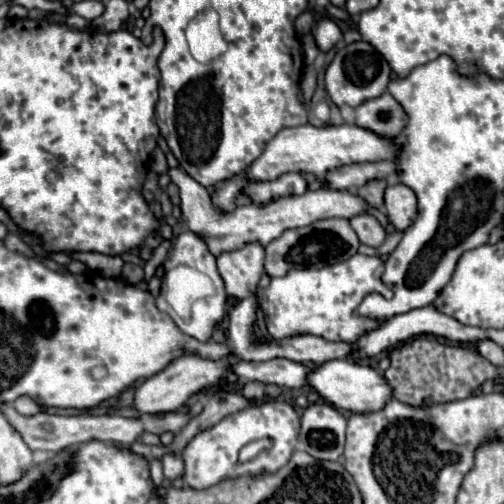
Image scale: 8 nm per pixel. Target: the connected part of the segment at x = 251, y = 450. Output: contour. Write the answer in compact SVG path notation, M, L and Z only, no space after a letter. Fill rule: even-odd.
M256 440L256 442L250 442L248 446L242 448L242 452L240 452L240 460L242 460L242 462L252 460L262 448L268 448L268 446L270 446L270 440Z

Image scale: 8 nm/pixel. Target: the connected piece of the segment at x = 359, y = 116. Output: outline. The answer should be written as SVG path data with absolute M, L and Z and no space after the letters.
M384 92L382 96L356 106L356 124L360 124L360 128L368 128L370 132L380 132L380 136L398 136L404 130L406 112L390 92Z

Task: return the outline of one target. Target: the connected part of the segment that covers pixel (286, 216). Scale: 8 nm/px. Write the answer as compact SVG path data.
M170 168L168 176L180 188L180 200L182 200L180 210L182 210L182 220L186 228L196 234L202 234L214 256L218 256L224 250L240 248L246 242L260 242L266 246L270 240L278 238L288 228L308 226L324 218L354 218L354 216L366 214L366 208L368 208L368 202L352 190L340 192L340 190L320 188L320 190L306 190L300 196L280 196L270 200L264 206L258 206L258 204L240 206L230 214L222 214L212 206L208 190L200 186L194 178L190 178L186 172L182 172L180 168Z

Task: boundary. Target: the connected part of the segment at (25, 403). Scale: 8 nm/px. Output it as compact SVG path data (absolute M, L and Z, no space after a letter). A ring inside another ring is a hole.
M20 396L12 406L14 406L20 414L36 414L36 412L42 410L30 396Z

